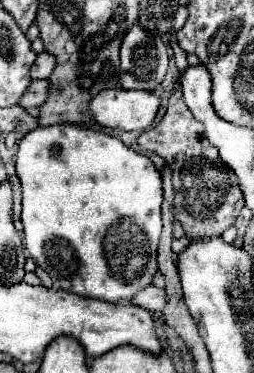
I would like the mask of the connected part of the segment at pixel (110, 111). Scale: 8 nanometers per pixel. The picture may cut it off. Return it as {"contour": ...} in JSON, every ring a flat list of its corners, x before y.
{"contour":[[107,89,89,101,89,113,101,127,113,131,145,131,159,109,159,99,149,91]]}

